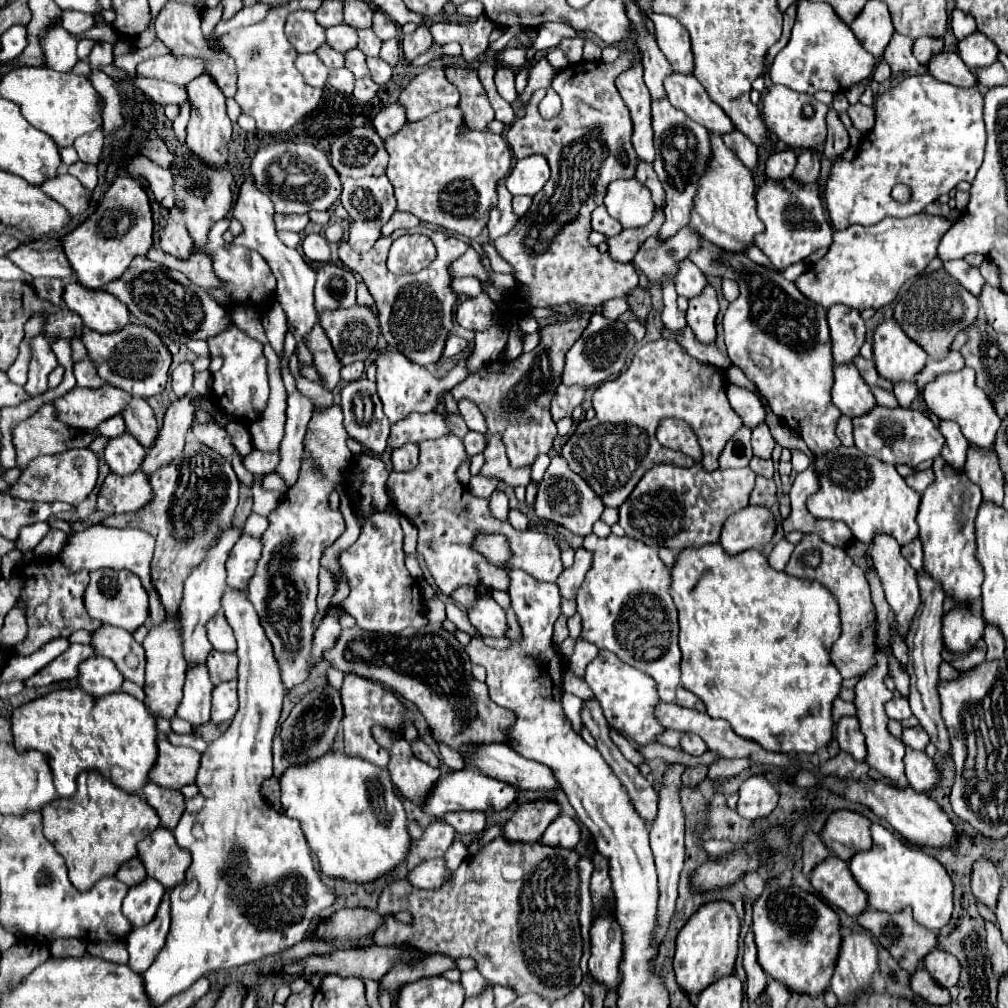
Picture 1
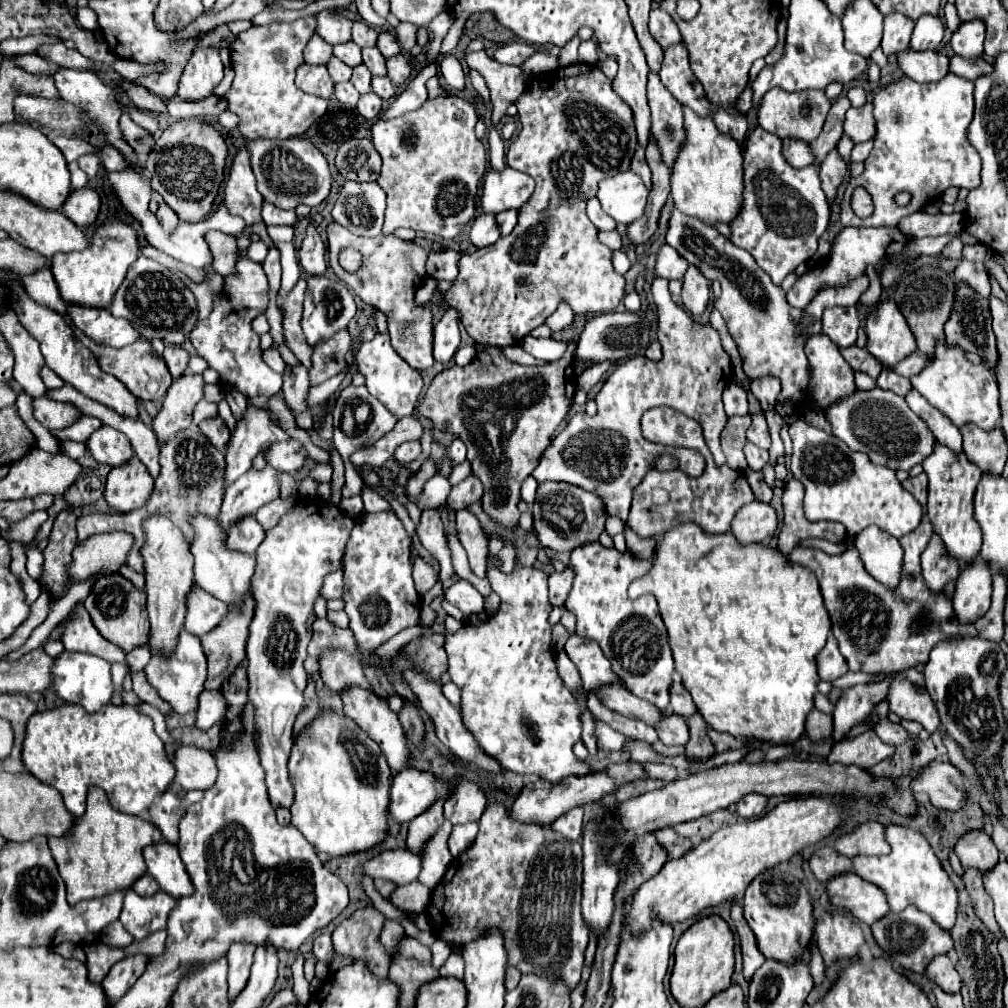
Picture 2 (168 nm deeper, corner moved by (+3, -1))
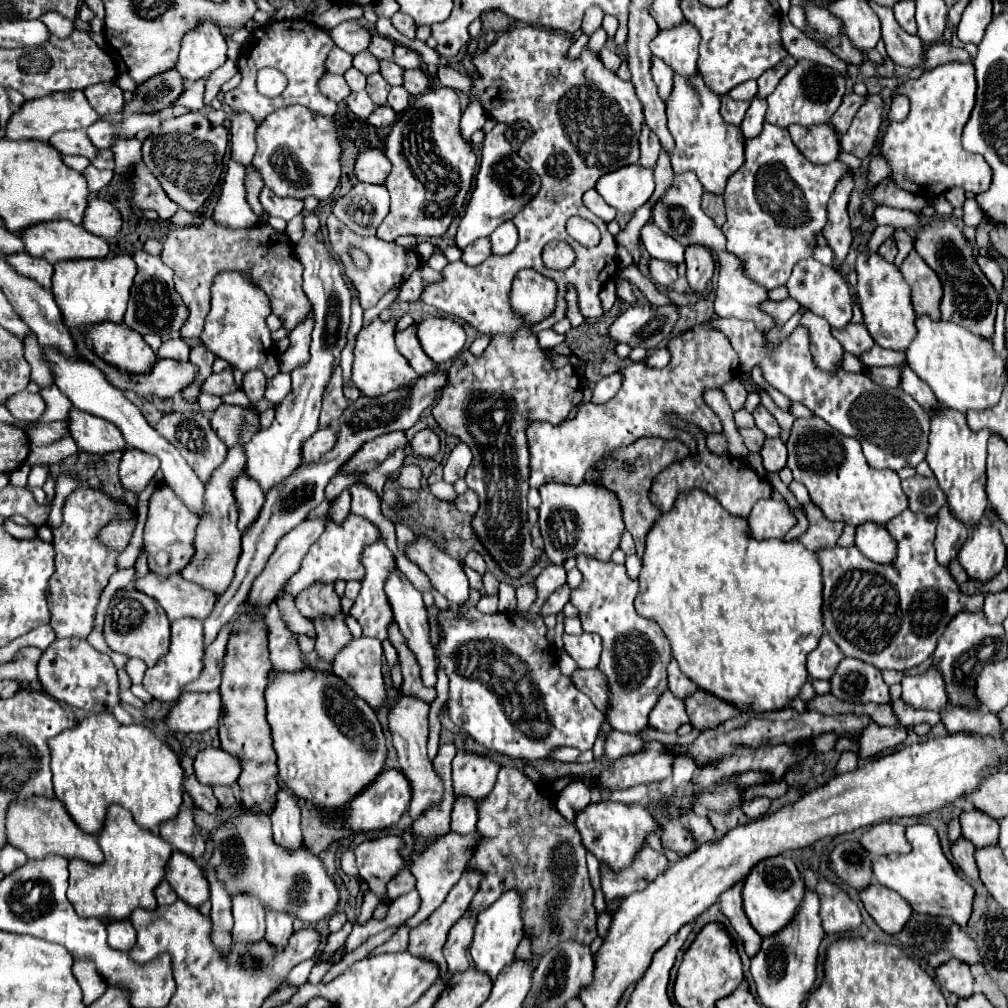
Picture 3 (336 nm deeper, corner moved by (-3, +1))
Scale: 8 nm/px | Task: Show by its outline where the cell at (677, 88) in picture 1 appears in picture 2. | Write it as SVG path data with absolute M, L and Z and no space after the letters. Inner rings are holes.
M678 42L664 50L660 78L680 104L690 106L696 114L708 114L710 102L708 102L700 82L694 78L694 74L690 70L688 50L686 50L684 42Z

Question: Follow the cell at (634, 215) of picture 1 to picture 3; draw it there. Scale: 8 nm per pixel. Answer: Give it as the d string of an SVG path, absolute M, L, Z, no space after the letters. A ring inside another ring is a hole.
M630 164L600 178L596 190L618 212L634 214L652 196L654 176L652 170L640 164Z

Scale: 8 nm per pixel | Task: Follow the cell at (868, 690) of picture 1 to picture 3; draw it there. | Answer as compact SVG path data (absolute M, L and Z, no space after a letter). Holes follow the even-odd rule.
M904 510L900 516L888 522L886 528L898 542L898 556L890 566L874 564L872 560L864 558L856 546L852 548L832 546L816 552L822 564L822 578L824 578L824 606L822 606L824 630L832 636L832 640L844 652L844 656L858 658L866 664L878 664L878 668L902 672L926 662L932 656L938 638L942 636L944 628L956 614L982 610L984 596L964 594L950 576L948 568L940 568L940 564L936 564L932 546L936 522L938 522L936 516L914 514L910 510Z

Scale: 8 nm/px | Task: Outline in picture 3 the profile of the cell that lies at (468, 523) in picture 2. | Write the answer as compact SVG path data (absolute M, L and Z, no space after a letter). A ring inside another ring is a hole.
M470 550L470 552L466 554L464 562L466 562L470 568L474 568L476 572L480 572L480 574L484 574L484 572L486 572L486 562L484 562L484 558L482 558L476 550Z

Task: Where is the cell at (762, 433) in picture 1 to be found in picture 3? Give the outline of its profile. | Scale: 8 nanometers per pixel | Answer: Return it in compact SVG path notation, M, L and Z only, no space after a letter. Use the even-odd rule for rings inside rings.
M758 406L752 412L752 416L756 422L756 428L760 428L766 434L766 438L780 438L780 426L778 426L776 418L764 406Z

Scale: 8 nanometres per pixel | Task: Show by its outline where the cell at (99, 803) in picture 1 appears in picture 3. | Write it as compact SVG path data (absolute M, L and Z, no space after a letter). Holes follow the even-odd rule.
M118 804L108 806L108 814L102 830L98 832L98 844L104 854L104 862L90 864L82 858L72 858L68 900L80 916L102 916L110 920L124 920L138 906L154 908L156 898L152 890L162 880L164 866L172 854L172 846L158 834L140 828L132 814Z

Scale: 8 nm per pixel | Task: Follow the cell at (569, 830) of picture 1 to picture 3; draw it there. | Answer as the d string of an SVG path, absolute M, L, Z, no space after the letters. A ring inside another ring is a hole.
M572 782L568 788L564 788L564 792L556 800L558 812L570 824L574 824L576 814L580 810L584 810L588 804L590 804L590 788L586 784L582 784L582 782Z

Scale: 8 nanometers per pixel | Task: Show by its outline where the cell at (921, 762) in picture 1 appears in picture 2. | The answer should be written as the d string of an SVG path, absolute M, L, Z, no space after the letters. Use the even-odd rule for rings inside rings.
M950 762L928 764L910 784L912 792L926 792L936 808L960 810L968 796L964 790L962 774Z

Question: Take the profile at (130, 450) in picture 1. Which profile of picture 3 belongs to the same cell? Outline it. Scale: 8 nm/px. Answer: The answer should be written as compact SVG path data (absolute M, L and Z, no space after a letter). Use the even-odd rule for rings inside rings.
M72 408L68 418L70 434L80 450L90 454L110 454L116 450L126 450L126 440L120 428L116 428L108 420L88 416L88 412L80 412L76 408Z

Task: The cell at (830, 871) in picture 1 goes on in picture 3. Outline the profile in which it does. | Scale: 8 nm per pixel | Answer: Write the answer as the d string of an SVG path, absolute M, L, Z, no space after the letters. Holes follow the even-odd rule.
M870 884L860 890L860 900L866 906L866 912L876 920L876 924L888 932L896 934L908 920L910 908L900 894L880 886L880 884Z

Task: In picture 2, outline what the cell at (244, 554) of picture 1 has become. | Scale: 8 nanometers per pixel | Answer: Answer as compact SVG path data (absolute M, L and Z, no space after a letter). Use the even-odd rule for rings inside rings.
M250 516L250 518L242 518L242 522L236 522L234 526L230 526L228 546L234 550L252 554L262 544L262 538L264 538L262 526L258 524L256 516Z

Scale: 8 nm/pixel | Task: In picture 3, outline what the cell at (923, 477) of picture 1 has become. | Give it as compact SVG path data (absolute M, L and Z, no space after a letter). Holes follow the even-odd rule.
M912 476L908 480L902 480L902 490L906 492L910 500L912 512L922 512L928 516L936 516L938 510L946 504L946 496L940 492L938 482L934 476Z

